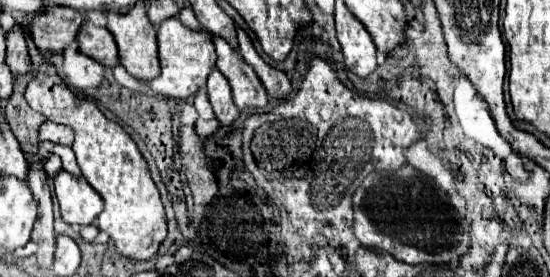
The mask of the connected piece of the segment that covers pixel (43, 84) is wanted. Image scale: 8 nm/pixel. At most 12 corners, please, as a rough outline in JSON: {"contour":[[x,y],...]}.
{"contour":[[49,62],[25,100],[75,130],[81,172],[105,202],[97,228],[151,260],[167,234],[133,138],[73,94]]}

